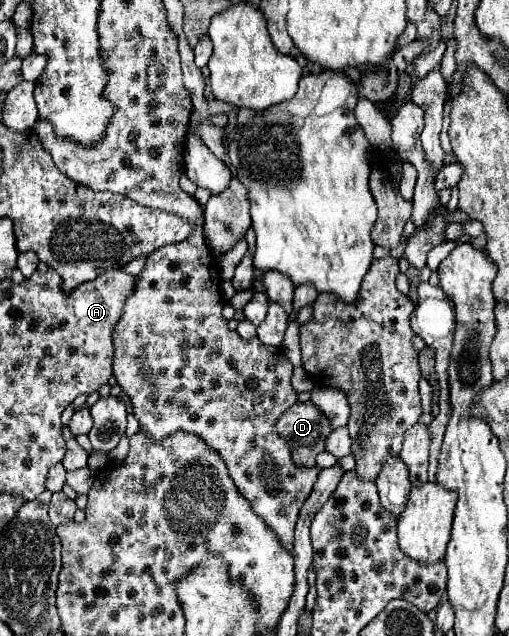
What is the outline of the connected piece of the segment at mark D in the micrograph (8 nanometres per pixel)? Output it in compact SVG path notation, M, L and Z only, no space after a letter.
M311 402L291 406L275 424L275 432L289 444L291 460L299 468L315 466L315 456L325 450L325 438L331 430L329 420Z

